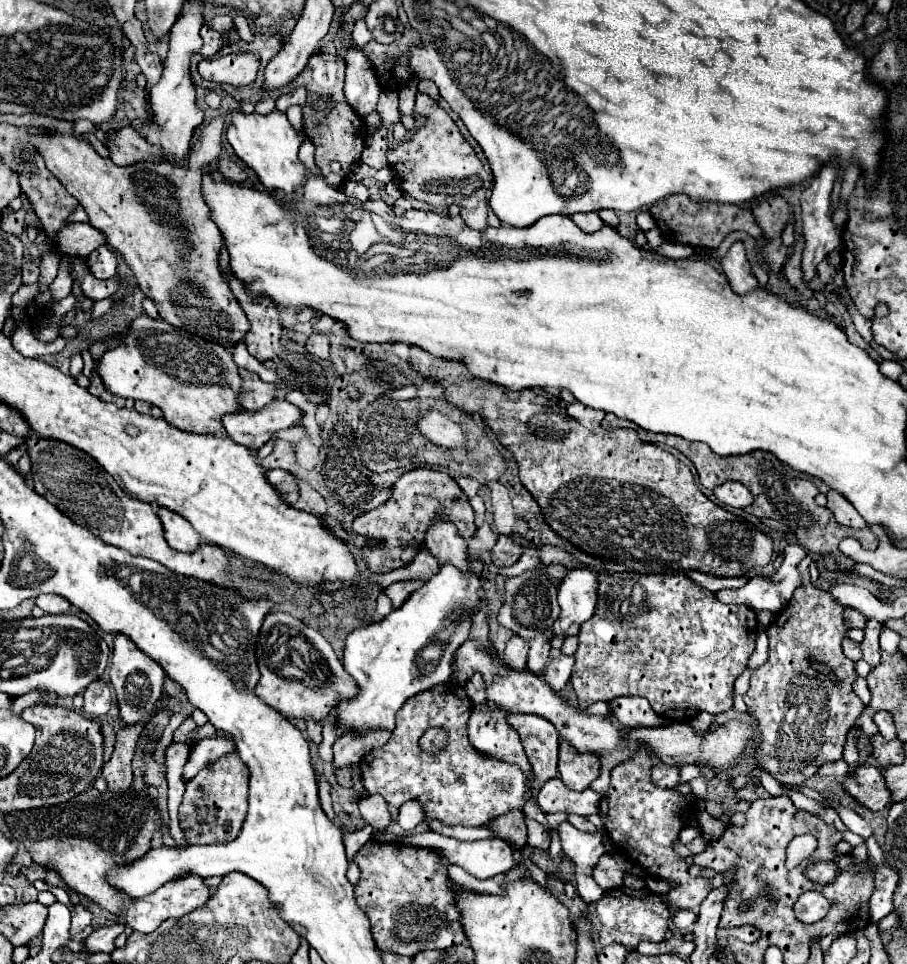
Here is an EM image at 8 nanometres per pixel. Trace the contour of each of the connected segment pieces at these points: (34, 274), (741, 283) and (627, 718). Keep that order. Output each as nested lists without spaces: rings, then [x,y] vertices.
[[[33,262],[23,264],[23,284],[35,284],[39,278],[39,266]]]
[[[735,242],[729,252],[725,254],[725,258],[721,260],[723,272],[733,288],[733,292],[737,294],[747,294],[747,290],[761,290],[763,286],[759,284],[759,280],[753,276],[751,266],[745,258],[745,246],[743,242]]]
[[[621,696],[609,702],[611,716],[619,718],[619,722],[625,728],[662,726],[661,716],[657,716],[653,710],[643,710],[643,708],[651,708],[651,704],[647,698],[641,696]]]

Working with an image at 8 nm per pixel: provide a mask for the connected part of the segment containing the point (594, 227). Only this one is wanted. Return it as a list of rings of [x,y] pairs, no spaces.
[[[577,212],[577,214],[569,216],[569,218],[571,218],[583,232],[597,232],[597,230],[601,230],[601,226],[603,226],[599,214],[595,214],[595,212]]]

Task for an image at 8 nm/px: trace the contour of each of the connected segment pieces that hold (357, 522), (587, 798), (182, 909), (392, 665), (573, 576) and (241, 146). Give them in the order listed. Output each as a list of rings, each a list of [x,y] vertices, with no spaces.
[[[415,468],[415,470],[405,472],[393,484],[393,496],[389,498],[387,504],[371,510],[367,514],[361,514],[351,524],[351,528],[357,534],[369,536],[369,538],[379,538],[383,542],[377,548],[371,546],[369,550],[363,550],[363,558],[367,560],[371,572],[377,572],[377,574],[389,572],[389,570],[401,568],[407,562],[411,562],[415,558],[417,550],[423,546],[427,526],[441,510],[457,526],[457,530],[463,538],[471,538],[477,532],[477,526],[473,522],[475,512],[451,476],[447,476],[443,472],[429,470],[429,468]]]
[[[553,778],[553,780],[547,780],[547,784],[539,790],[537,800],[545,814],[575,812],[581,816],[589,816],[589,814],[597,814],[597,804],[601,796],[597,796],[589,788],[583,792],[571,792],[563,786],[561,778]]]
[[[185,876],[185,880],[169,880],[169,884],[163,884],[157,892],[151,892],[149,896],[143,896],[141,900],[133,900],[127,904],[125,920],[127,926],[131,926],[137,932],[153,932],[163,920],[167,918],[181,918],[189,912],[195,912],[197,908],[205,906],[211,898],[209,886],[205,884],[205,878],[201,876]]]
[[[477,554],[467,556],[467,570],[457,570],[453,564],[441,564],[439,572],[431,576],[429,582],[425,582],[419,590],[415,590],[401,608],[391,610],[387,618],[381,622],[373,622],[369,626],[361,626],[353,630],[347,636],[345,642],[345,654],[343,654],[343,666],[345,670],[355,678],[359,694],[347,700],[341,700],[333,708],[333,716],[337,722],[339,732],[349,732],[355,736],[363,736],[365,732],[375,730],[389,730],[393,732],[395,726],[395,714],[403,706],[403,702],[419,692],[431,690],[433,686],[445,684],[451,678],[451,658],[455,650],[467,640],[471,630],[471,618],[475,608],[481,606],[479,590],[483,590],[485,574],[475,570],[475,564],[479,562]]]
[[[587,568],[571,570],[559,582],[559,608],[561,614],[553,624],[553,632],[559,636],[575,636],[583,622],[587,622],[597,604],[597,574]]]
[[[279,110],[273,114],[261,116],[261,114],[243,114],[243,112],[233,112],[229,126],[227,126],[227,142],[235,150],[235,154],[259,176],[261,184],[265,188],[281,188],[285,194],[293,194],[295,188],[305,184],[307,168],[299,160],[299,144],[301,136],[293,130],[289,124],[287,116]]]

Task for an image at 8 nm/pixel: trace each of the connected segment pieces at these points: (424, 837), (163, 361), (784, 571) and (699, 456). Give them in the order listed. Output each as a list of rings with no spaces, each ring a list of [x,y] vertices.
[[[419,832],[419,834],[403,836],[401,842],[411,844],[411,846],[433,846],[441,854],[445,854],[451,860],[451,864],[461,866],[463,870],[467,870],[471,876],[475,876],[479,880],[493,878],[493,876],[497,876],[497,874],[507,872],[509,868],[513,868],[513,848],[505,840],[499,840],[499,838],[475,840],[475,842],[459,842],[455,838],[447,838],[447,836],[441,836],[437,832]]]
[[[149,316],[135,318],[121,336],[123,344],[105,352],[97,368],[111,394],[155,404],[171,426],[185,432],[227,436],[221,416],[243,408],[237,404],[237,392],[241,392],[237,364],[221,344]]]
[[[799,544],[795,546],[787,546],[783,552],[783,562],[781,568],[773,574],[773,576],[753,576],[743,588],[735,588],[735,590],[719,590],[713,596],[717,596],[719,602],[723,604],[745,604],[749,608],[753,608],[755,612],[761,610],[769,610],[769,612],[779,612],[781,608],[785,608],[785,604],[791,600],[795,588],[801,586],[801,578],[799,578],[799,568],[797,564],[807,556],[807,550],[801,548]]]
[[[643,428],[637,430],[639,432],[639,438],[643,442],[651,442],[651,444],[667,444],[667,446],[673,446],[673,448],[679,448],[683,454],[687,454],[687,458],[695,464],[697,472],[699,472],[699,482],[701,486],[713,490],[715,486],[727,482],[727,480],[739,480],[743,482],[753,498],[755,498],[755,504],[749,506],[749,512],[755,514],[757,518],[773,518],[773,520],[781,520],[783,524],[787,524],[797,540],[801,542],[801,546],[805,546],[807,550],[815,552],[815,554],[825,554],[825,552],[831,552],[835,554],[839,568],[843,570],[849,570],[855,562],[847,562],[847,558],[837,550],[837,544],[839,540],[851,536],[851,538],[857,538],[861,542],[863,548],[867,550],[875,550],[879,540],[877,536],[871,532],[869,526],[865,526],[863,530],[855,530],[855,528],[849,528],[849,526],[841,526],[839,522],[835,522],[833,514],[815,504],[815,496],[817,496],[817,486],[807,480],[807,478],[799,478],[799,476],[793,476],[791,472],[787,472],[787,466],[781,464],[773,454],[769,452],[751,452],[749,456],[717,456],[711,452],[711,448],[707,444],[701,444],[701,442],[689,442],[689,440],[683,440],[683,438],[677,438],[677,436],[669,436],[669,434],[655,434],[655,432],[645,432]]]

